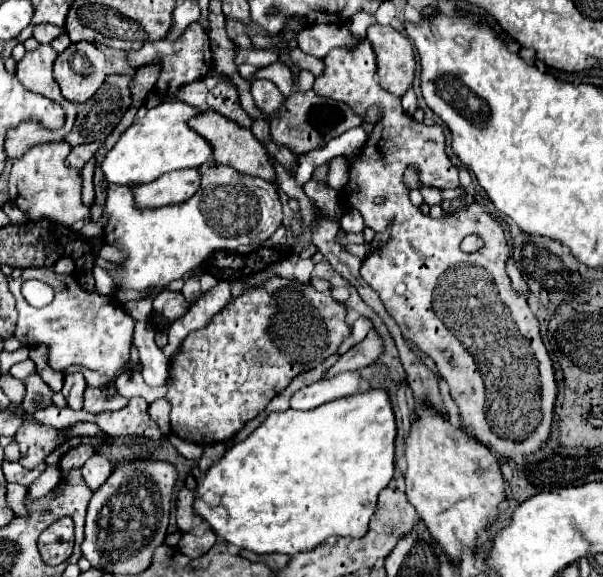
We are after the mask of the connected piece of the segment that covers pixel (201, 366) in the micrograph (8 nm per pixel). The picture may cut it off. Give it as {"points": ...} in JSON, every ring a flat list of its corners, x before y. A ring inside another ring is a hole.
{"points":[[269,277,267,281,263,281,261,285,257,287,251,287,251,289,245,289,239,297,233,297,227,307,223,307,217,315,213,315,213,319,197,329,197,331,191,331,179,351,171,357,169,361,169,379,167,379,167,393,165,393,165,399,171,403,171,429,181,437,181,439,189,439,191,443,197,443,197,445,207,445,207,443,221,443,221,441,229,441,249,419,257,417,267,405,269,401,279,393,283,391,291,381,293,377,297,377,299,373,305,373,305,371,311,371,315,369,317,365,321,365,329,355,337,353,339,345,351,335,351,327,347,325,345,321,345,315,347,315,347,307,339,301,335,301,331,297,331,289,325,289,325,291,317,291,313,283,299,283,295,279,287,279,287,277]]}

